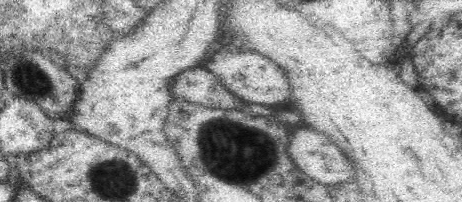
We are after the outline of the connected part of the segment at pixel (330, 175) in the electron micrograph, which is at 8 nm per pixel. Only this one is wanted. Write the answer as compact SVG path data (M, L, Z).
M295 120L287 152L305 175L323 185L337 185L355 177L351 161L329 136L311 128L297 129Z

